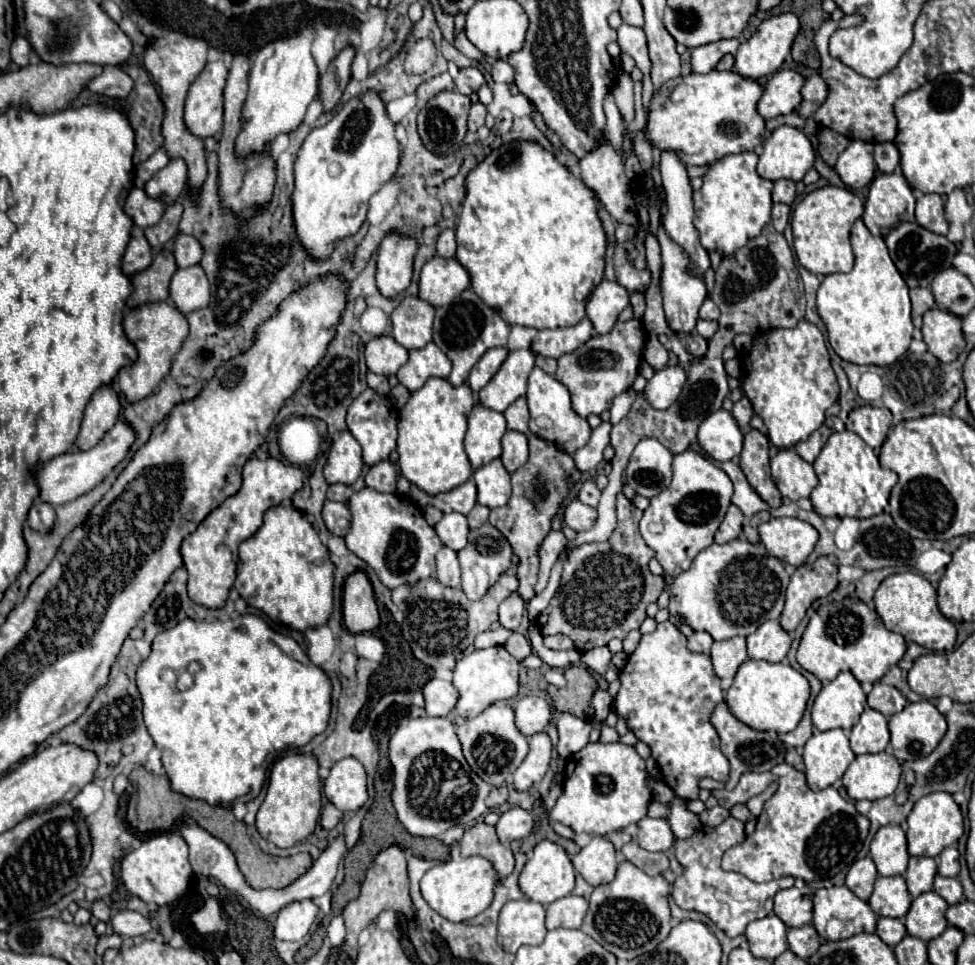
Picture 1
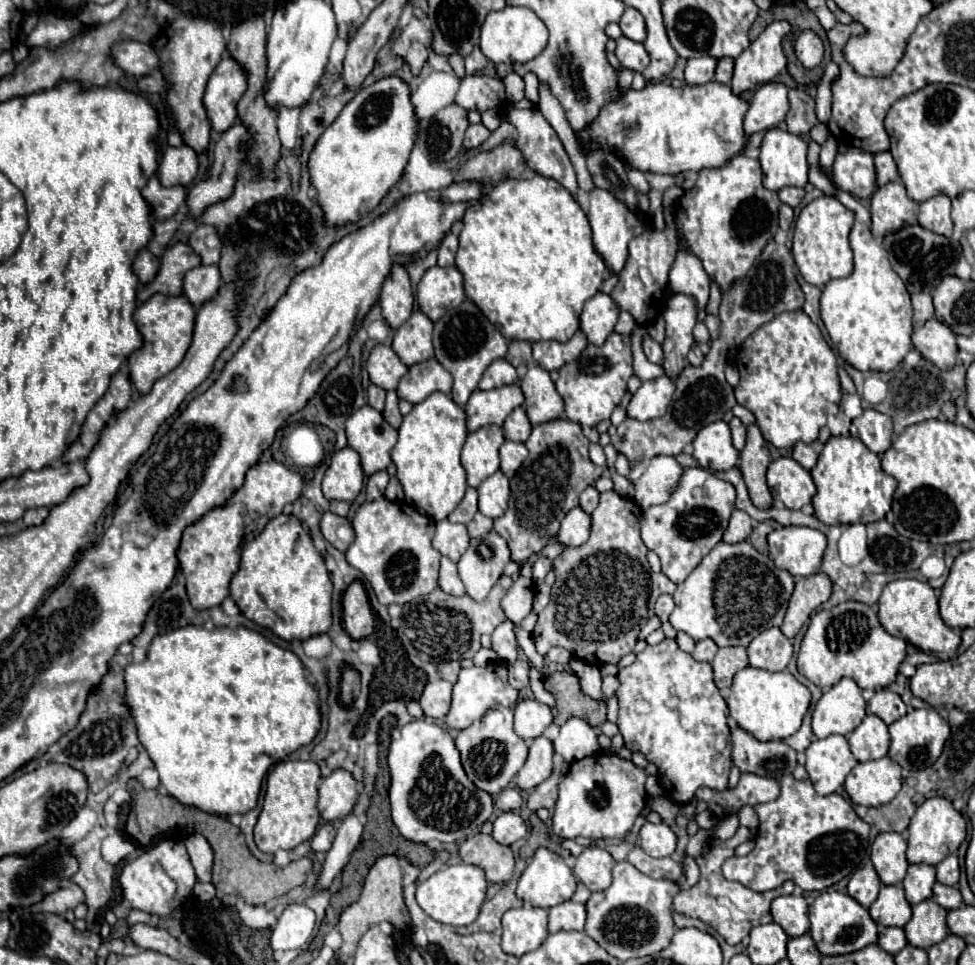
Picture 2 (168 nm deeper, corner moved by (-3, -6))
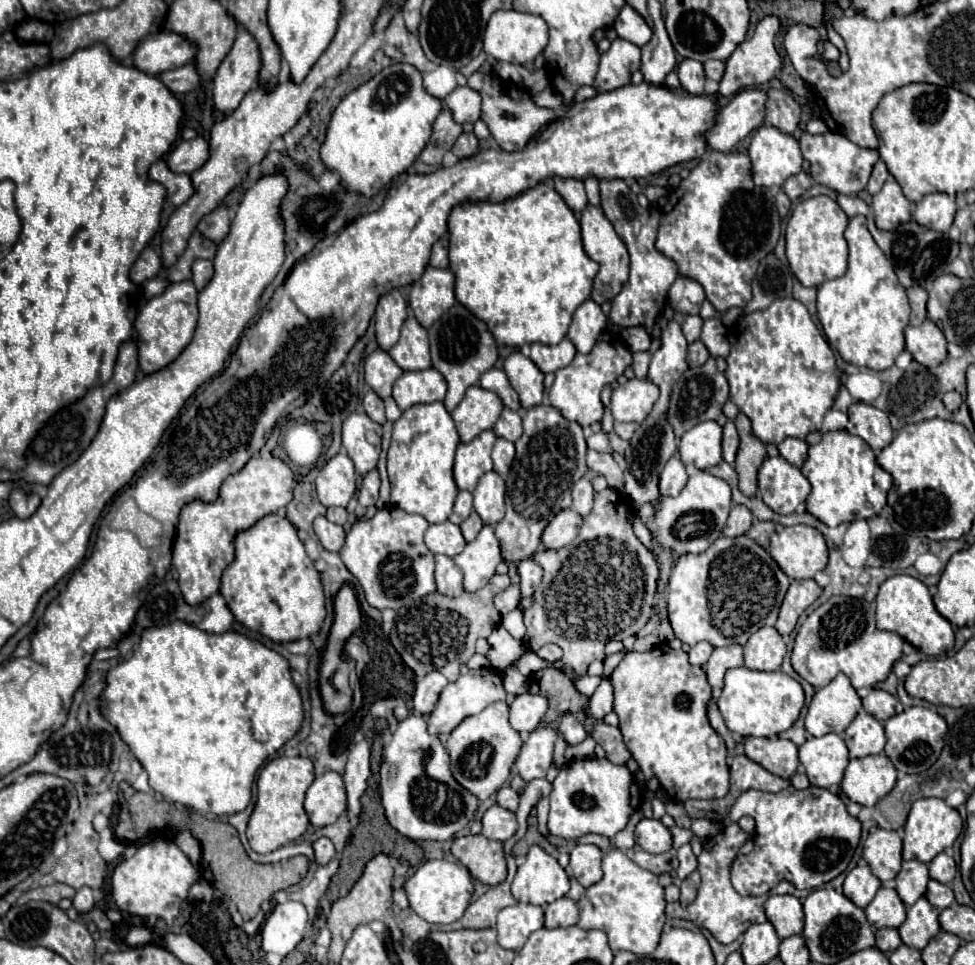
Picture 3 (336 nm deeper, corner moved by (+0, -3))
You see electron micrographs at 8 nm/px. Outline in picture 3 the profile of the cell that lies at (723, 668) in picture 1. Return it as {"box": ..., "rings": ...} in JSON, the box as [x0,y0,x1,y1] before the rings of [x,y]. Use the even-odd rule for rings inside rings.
{"box":[707,645,743,687],"rings":[[[729,645],[713,649],[709,661],[707,661],[707,681],[711,687],[723,687],[723,677],[727,669],[741,667],[743,665],[743,647],[741,645]]]}

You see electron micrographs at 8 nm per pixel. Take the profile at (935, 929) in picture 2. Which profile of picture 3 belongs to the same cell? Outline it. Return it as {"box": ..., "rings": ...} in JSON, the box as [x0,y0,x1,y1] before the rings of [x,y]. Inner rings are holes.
{"box":[899,897,939,949],"rings":[[[921,897],[915,905],[907,907],[907,919],[899,927],[899,935],[905,945],[923,949],[931,937],[935,937],[939,927],[939,909],[935,909],[925,897]]]}

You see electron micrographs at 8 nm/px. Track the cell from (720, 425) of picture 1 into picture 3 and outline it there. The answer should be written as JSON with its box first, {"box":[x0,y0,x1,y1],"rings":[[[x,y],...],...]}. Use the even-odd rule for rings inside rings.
{"box":[681,421,723,469],"rings":[[[715,421],[697,423],[681,437],[681,461],[685,465],[695,465],[697,469],[715,467],[721,461],[721,433],[723,429]]]}

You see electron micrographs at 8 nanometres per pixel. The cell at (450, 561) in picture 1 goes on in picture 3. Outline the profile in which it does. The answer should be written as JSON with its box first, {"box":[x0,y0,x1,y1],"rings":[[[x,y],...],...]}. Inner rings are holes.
{"box":[435,555,463,597],"rings":[[[435,555],[435,583],[441,595],[459,597],[463,593],[463,573],[451,557]]]}

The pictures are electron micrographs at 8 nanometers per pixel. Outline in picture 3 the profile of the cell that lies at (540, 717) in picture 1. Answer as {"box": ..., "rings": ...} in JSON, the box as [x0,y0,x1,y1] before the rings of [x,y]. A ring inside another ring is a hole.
{"box":[511,693,547,733],"rings":[[[523,693],[511,703],[511,727],[519,733],[531,733],[547,711],[547,699],[543,695]]]}

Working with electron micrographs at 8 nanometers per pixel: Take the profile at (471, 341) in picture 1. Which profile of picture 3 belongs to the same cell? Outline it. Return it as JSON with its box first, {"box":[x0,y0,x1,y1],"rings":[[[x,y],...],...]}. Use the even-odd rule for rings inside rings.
{"box":[429,303,497,413],"rings":[[[455,303],[431,329],[429,329],[429,341],[431,341],[431,361],[433,369],[437,369],[445,381],[447,381],[447,395],[445,395],[445,409],[451,413],[459,401],[463,399],[467,387],[475,385],[479,377],[489,371],[497,361],[497,343],[493,335],[487,331],[485,323],[477,319],[471,311],[467,311],[463,305]]]}

